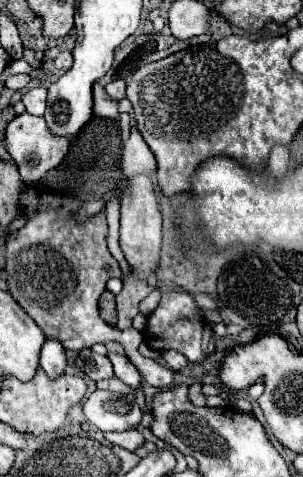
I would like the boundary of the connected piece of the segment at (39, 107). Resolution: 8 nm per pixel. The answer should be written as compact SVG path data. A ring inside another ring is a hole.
M45 87L29 89L29 91L23 95L23 103L25 103L25 107L27 107L27 113L41 117L41 115L45 113L45 99L47 99L47 89L45 89Z

